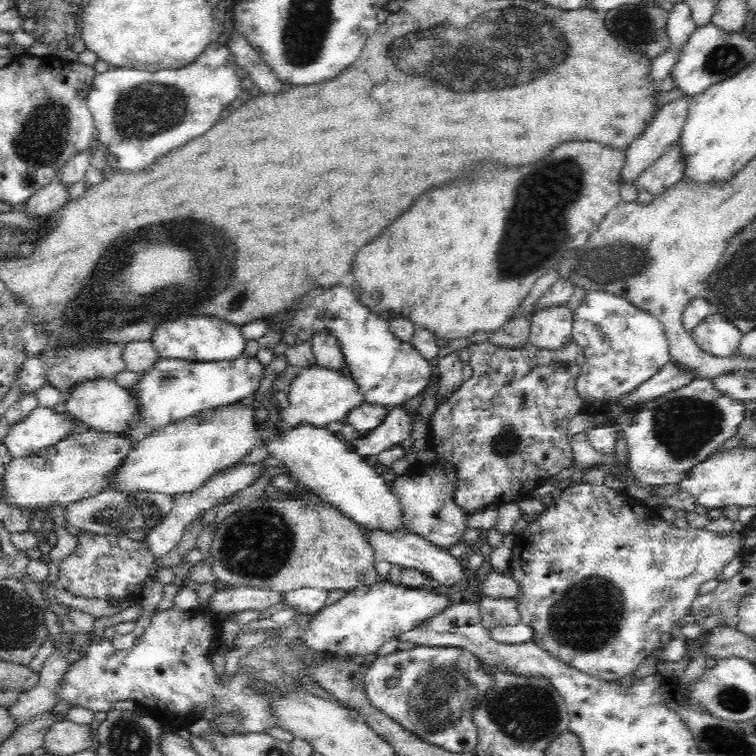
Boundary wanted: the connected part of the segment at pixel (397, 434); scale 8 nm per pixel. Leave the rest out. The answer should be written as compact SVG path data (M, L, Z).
M402 406L388 409L384 420L376 428L369 430L363 437L356 436L352 450L372 462L382 451L407 445L411 440L414 415L416 413L410 414Z

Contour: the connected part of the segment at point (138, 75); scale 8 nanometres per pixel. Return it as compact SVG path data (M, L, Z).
M213 43L196 60L178 69L147 71L113 67L96 73L87 92L87 105L98 130L98 142L106 147L107 164L112 168L144 168L144 164L152 164L156 156L164 156L164 152L172 152L172 148L180 148L188 140L208 132L220 118L220 112L224 112L243 91L236 65L226 45Z

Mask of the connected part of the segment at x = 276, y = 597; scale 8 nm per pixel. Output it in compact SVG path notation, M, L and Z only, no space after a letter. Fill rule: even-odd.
M217 586L217 591L209 600L212 612L221 615L244 612L244 610L266 610L269 606L282 602L283 593L268 589L250 588L245 586Z

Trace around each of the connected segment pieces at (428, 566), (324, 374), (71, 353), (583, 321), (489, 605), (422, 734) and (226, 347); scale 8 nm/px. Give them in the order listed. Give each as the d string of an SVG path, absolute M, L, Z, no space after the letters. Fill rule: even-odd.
M410 530L403 533L388 533L376 531L374 535L366 535L371 543L371 547L382 556L384 560L390 564L398 564L401 568L412 568L423 572L427 576L438 580L444 586L454 586L460 582L468 574L466 568L462 565L462 561L452 556L447 549L439 549L428 540L421 538L418 534L413 534Z
M314 364L312 367L298 371L296 378L290 384L288 401L294 408L298 408L301 422L318 428L326 428L330 422L342 420L348 411L364 403L364 396L360 393L351 376L345 376L338 370Z
M104 343L102 346L88 344L88 346L74 346L74 348L64 348L64 350L53 350L45 348L44 365L47 367L48 383L58 392L62 392L67 397L84 383L90 380L113 380L116 374L126 369L123 361L124 344Z
M592 290L584 295L584 300L573 314L571 335L585 356L575 390L584 401L583 414L603 414L608 412L609 406L619 404L625 397L632 395L640 384L649 380L669 361L669 342L658 320L623 297L604 290Z
M484 597L479 601L479 611L482 617L482 625L488 630L498 626L514 626L521 623L520 613L516 610L512 600L494 600L492 597Z
M416 645L408 650L380 655L365 670L364 694L369 706L388 715L420 741L453 755L476 750L479 728L472 712L491 690L491 677L468 649Z
M194 316L186 320L172 320L156 328L149 340L160 358L190 359L197 363L234 360L243 354L246 340L238 326L216 316Z

